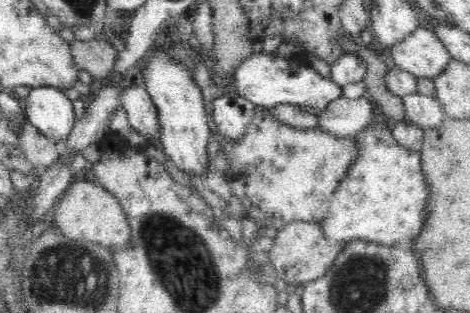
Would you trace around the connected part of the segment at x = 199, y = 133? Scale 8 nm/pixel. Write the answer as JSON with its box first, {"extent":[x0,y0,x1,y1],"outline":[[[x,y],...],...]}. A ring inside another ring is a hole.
{"extent":[141,49,212,176],"outline":[[[155,49],[141,74],[147,93],[158,111],[159,135],[164,153],[180,171],[193,176],[206,176],[209,170],[208,148],[212,133],[202,102],[203,96],[195,84],[193,73],[179,60],[170,56],[169,52]]]}

